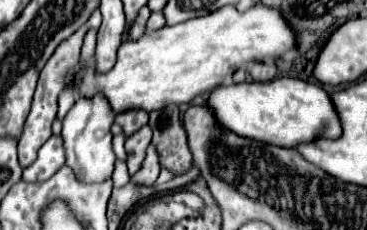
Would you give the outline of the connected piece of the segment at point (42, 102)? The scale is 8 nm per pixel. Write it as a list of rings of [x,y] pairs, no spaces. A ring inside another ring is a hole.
[[[81,27],[79,31],[75,31],[69,39],[65,39],[57,49],[55,53],[51,55],[51,59],[45,63],[45,67],[41,69],[41,75],[39,75],[39,83],[37,83],[37,91],[35,91],[35,97],[33,97],[33,105],[31,105],[31,113],[23,125],[23,133],[19,137],[19,165],[25,169],[29,167],[35,159],[37,159],[37,151],[39,147],[51,137],[51,123],[57,115],[57,95],[63,91],[65,87],[65,75],[67,71],[75,65],[75,61],[79,59],[79,51],[81,51],[81,45],[83,45],[83,37],[87,33],[87,27]]]

